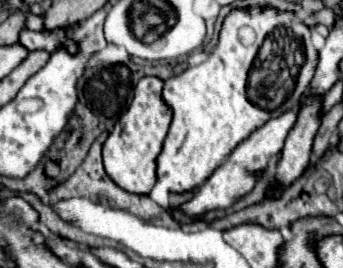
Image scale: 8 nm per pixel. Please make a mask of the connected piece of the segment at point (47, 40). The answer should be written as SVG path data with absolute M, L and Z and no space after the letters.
M22 30L18 42L26 48L26 50L48 50L54 52L60 44L68 44L70 52L76 52L76 44L72 44L72 40L68 40L66 32L32 32L32 30Z

